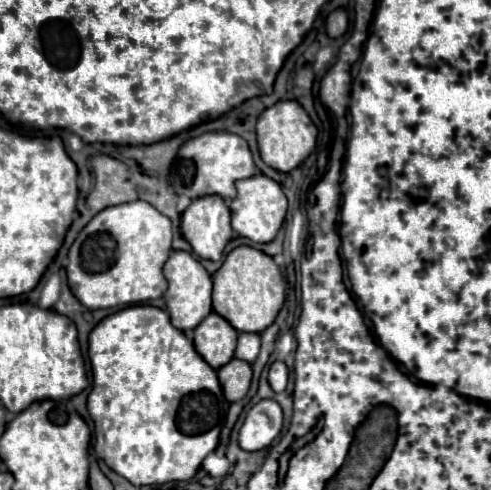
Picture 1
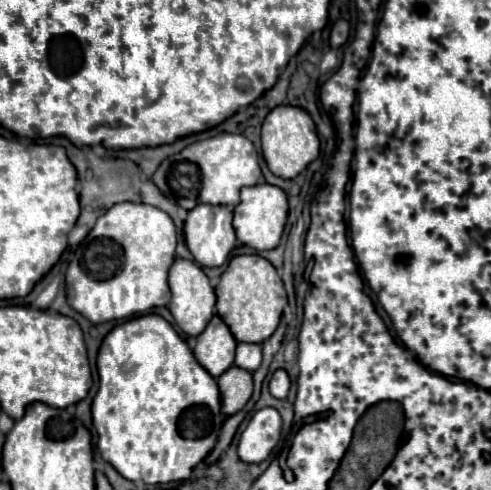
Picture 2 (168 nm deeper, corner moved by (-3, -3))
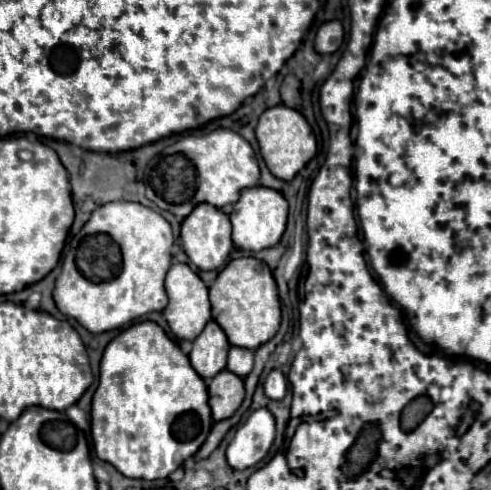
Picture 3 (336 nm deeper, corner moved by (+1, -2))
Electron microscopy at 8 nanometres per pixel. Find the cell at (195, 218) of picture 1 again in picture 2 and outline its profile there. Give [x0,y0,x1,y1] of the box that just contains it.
[184,204,236,266]

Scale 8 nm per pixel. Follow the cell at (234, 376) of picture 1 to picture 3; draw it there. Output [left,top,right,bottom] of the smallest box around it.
[208,369,244,421]

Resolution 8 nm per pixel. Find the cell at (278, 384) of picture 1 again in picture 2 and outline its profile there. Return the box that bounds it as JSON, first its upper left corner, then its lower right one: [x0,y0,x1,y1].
[270,370,290,398]

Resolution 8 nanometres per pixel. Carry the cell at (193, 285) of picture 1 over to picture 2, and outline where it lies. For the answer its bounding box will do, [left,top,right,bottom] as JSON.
[168,258,216,336]

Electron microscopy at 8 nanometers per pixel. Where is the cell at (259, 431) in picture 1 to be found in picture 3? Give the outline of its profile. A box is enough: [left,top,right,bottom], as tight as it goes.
[226,409,274,469]

